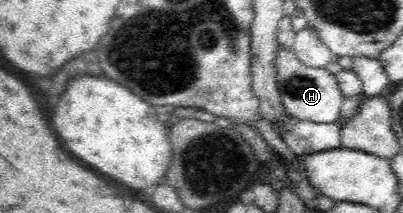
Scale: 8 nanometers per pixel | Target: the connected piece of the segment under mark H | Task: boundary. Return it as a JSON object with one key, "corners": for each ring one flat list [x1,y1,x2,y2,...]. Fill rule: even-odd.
{"corners":[[281,47,277,55,275,65,278,71,278,89,287,114,300,121,338,123,344,96,337,77,332,76,325,68,312,68,302,64,296,58,294,49,288,50]]}

